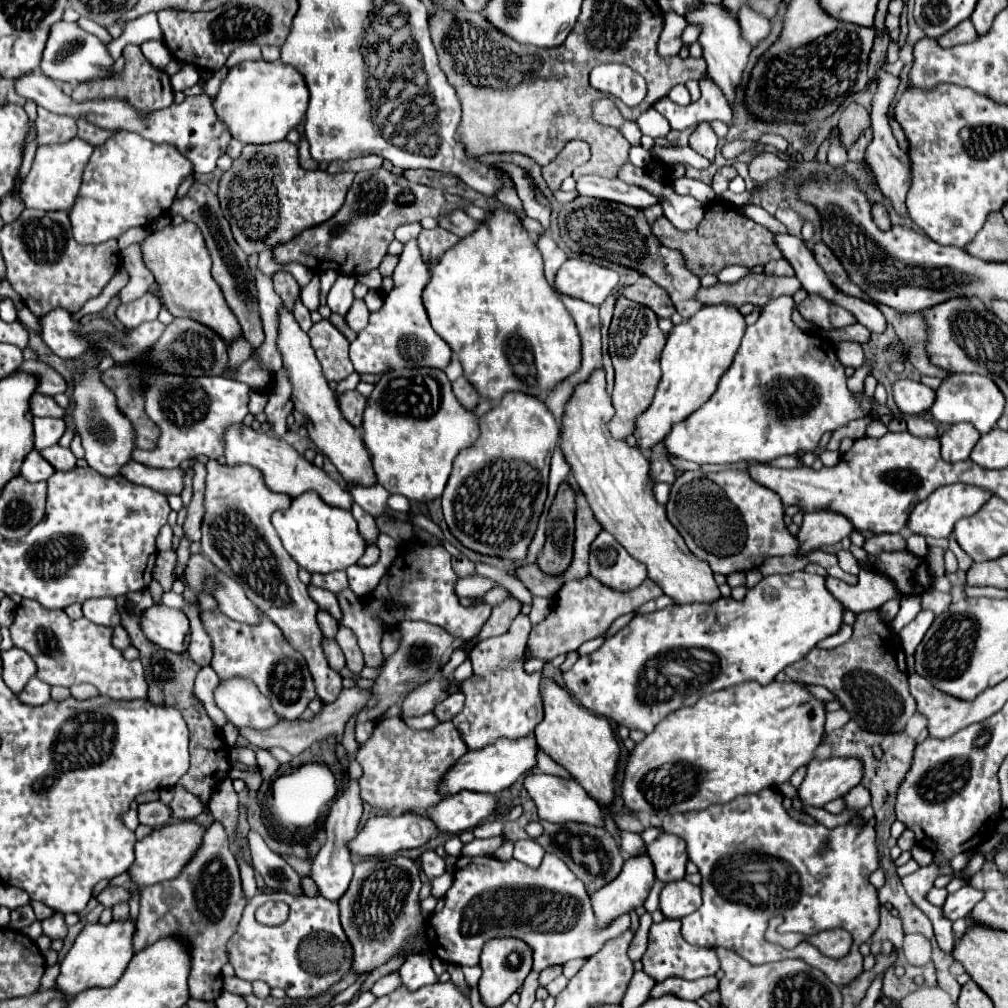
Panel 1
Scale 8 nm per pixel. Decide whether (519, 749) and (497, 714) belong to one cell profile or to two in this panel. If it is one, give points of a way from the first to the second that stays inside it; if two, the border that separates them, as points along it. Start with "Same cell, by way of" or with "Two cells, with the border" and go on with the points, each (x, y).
Two cells, with the border (470, 751), (480, 750), (481, 748), (487, 747), (489, 744), (494, 744), (498, 739), (523, 739), (523, 736), (530, 736), (533, 734)

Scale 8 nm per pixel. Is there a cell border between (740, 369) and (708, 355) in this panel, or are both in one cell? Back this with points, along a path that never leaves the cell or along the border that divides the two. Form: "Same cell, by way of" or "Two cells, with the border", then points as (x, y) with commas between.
Two cells, with the border (673, 427), (675, 424), (686, 420), (693, 412), (699, 411), (699, 408), (715, 394), (721, 378), (733, 363), (748, 325)

